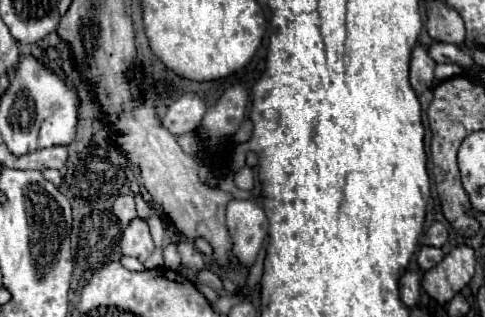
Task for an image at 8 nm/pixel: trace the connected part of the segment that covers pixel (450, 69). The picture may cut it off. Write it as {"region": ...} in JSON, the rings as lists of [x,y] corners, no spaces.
{"region":[[[437,64],[434,70],[435,79],[438,81],[450,78],[453,75],[460,75],[464,73],[463,67],[457,64]]]}

